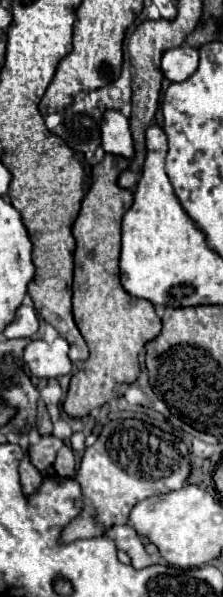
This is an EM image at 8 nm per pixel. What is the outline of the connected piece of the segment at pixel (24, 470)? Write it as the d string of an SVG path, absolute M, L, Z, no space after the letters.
M28 453L24 455L24 459L22 459L22 463L20 463L20 479L22 479L22 487L24 487L24 493L26 493L26 495L34 493L34 491L38 489L40 481L42 481L42 475L40 475L40 471L30 463Z

